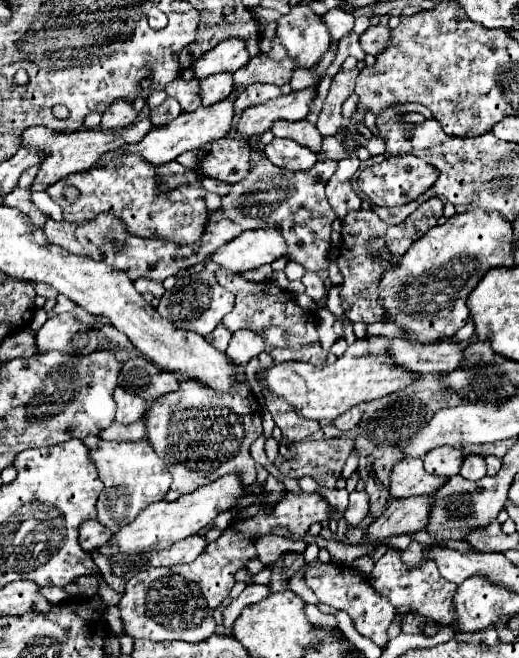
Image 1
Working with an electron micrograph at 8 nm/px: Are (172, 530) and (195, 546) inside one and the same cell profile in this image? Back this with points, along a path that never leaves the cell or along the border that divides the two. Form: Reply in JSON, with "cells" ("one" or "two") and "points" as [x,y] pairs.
{"cells":"two","points":[[145,554],[150,550],[165,550],[173,545],[173,543],[184,540],[184,538],[203,533]]}

